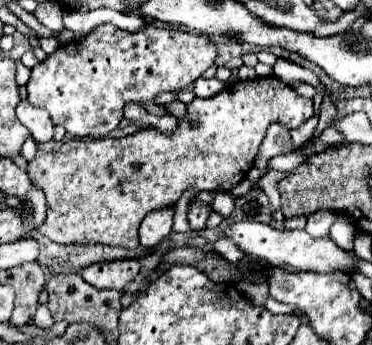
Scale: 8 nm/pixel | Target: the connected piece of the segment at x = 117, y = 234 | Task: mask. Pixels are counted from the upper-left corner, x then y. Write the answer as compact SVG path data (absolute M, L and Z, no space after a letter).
M264 76L244 82L238 80L212 98L194 98L190 104L186 104L186 116L178 120L176 130L170 134L148 126L124 138L68 140L54 152L38 150L36 158L28 166L28 178L32 186L44 192L48 206L46 220L38 226L38 232L58 244L100 242L108 246L138 248L138 226L148 212L174 206L180 200L182 192L190 186L208 192L232 190L254 166L258 148L272 122L278 122L286 128L298 128L312 116L312 100L302 98L280 78Z

